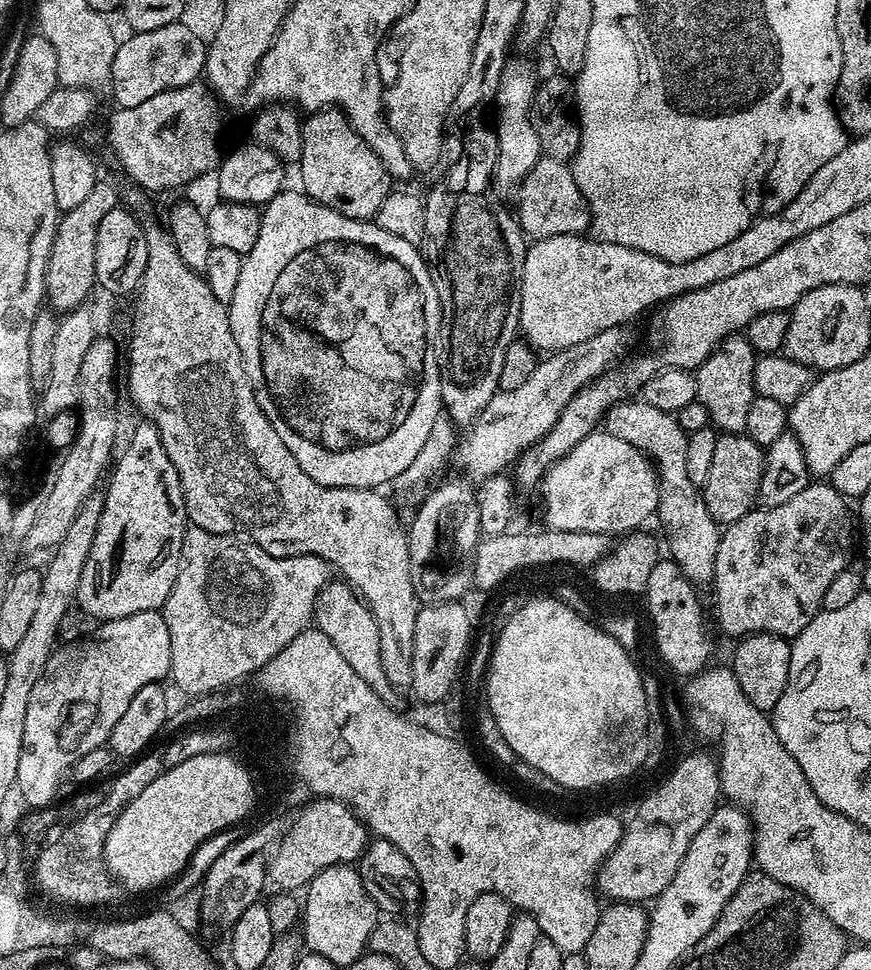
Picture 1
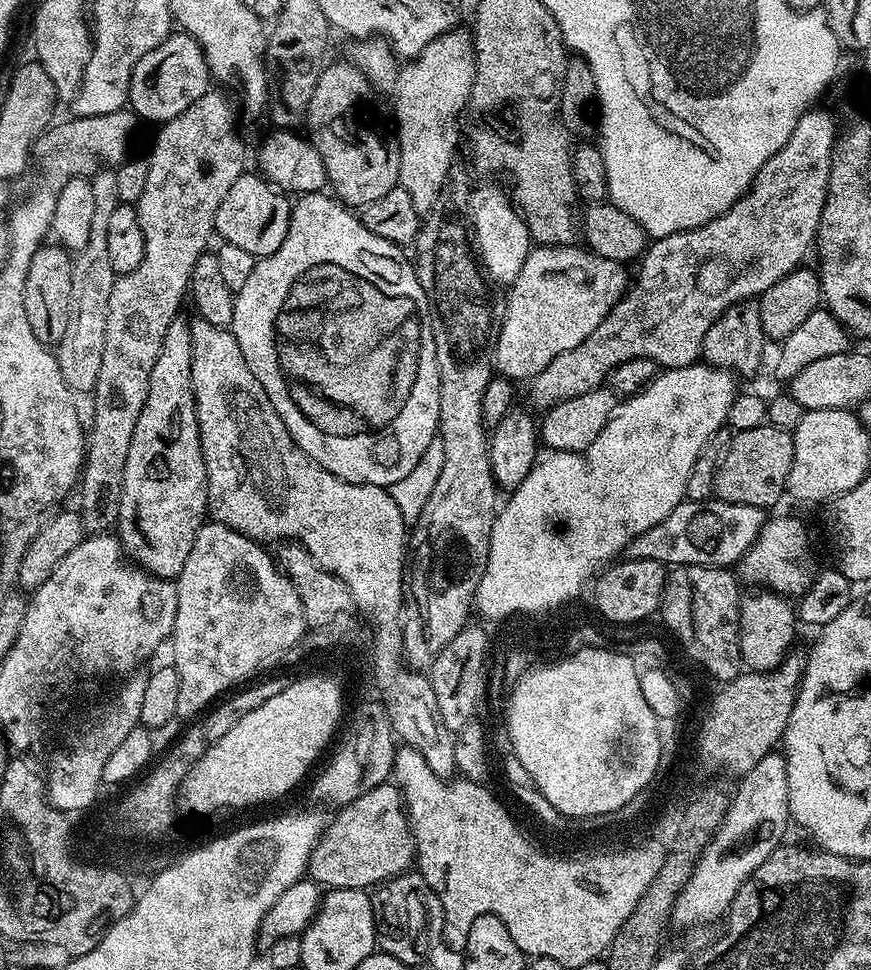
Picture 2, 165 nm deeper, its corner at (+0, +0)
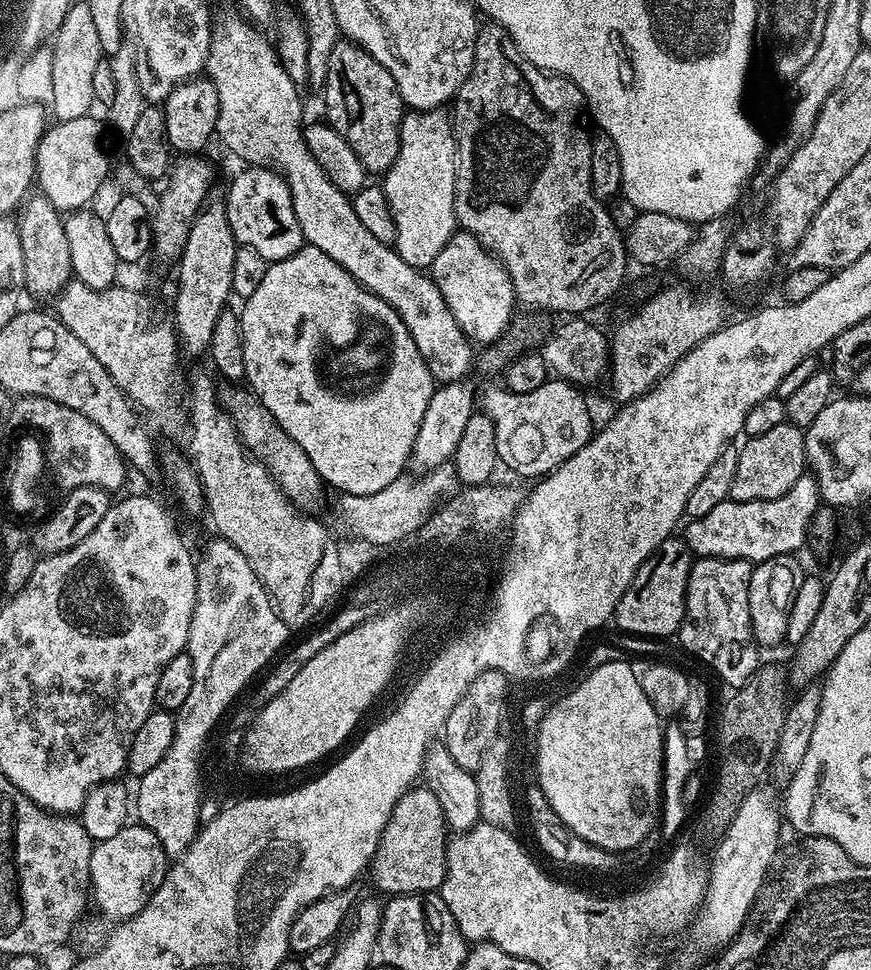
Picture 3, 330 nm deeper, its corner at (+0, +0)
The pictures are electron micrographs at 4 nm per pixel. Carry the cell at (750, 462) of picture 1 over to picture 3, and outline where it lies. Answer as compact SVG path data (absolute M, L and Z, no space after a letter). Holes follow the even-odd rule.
M787 422L774 426L774 430L766 430L766 434L758 434L757 436L749 436L743 442L744 445L739 445L738 451L740 457L738 458L738 470L734 470L734 483L730 485L730 497L731 499L737 500L738 502L762 502L763 500L773 500L774 498L782 498L786 494L786 490L790 490L790 486L794 486L794 482L798 482L800 476L805 475L806 465L808 463L808 455L806 454L806 442L804 441L805 429L800 428L797 424L789 424Z

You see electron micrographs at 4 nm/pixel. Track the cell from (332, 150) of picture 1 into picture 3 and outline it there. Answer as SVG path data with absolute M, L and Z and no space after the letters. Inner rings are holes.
M341 38L336 41L334 50L330 50L328 73L324 79L322 91L324 91L324 112L328 115L325 116L326 123L334 130L338 130L338 134L342 134L346 142L350 142L350 150L358 154L365 173L388 172L390 166L394 166L394 158L398 158L400 153L400 124L404 120L406 111L398 86L394 78L390 78L390 70L386 70L386 66L382 66L382 62L373 58L361 44L353 44L351 40Z

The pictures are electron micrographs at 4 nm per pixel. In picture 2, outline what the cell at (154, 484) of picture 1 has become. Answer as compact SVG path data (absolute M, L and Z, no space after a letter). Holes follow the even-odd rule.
M177 314L174 322L170 322L170 330L166 330L166 338L162 338L162 350L158 350L158 359L154 361L154 370L150 370L150 386L146 390L146 402L142 406L142 414L138 414L138 426L134 426L134 438L130 438L130 454L126 458L124 471L124 493L120 499L120 517L115 522L120 537L120 545L125 553L145 572L152 576L161 576L163 580L175 581L180 575L182 566L186 566L186 557L190 554L190 546L194 546L194 538L198 530L206 523L208 510L208 479L206 478L206 462L202 458L200 431L196 417L196 399L192 389L192 325L184 316Z

